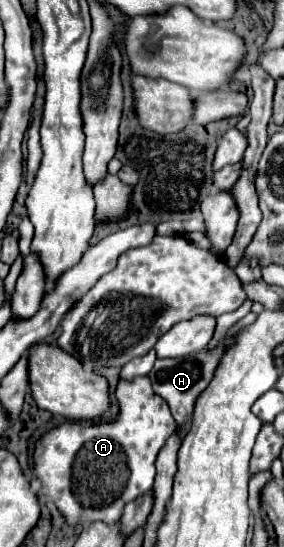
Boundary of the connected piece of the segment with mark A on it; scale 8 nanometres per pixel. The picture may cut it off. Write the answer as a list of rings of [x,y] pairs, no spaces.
[[[147,376],[119,382],[115,388],[119,414],[109,422],[63,422],[47,430],[35,444],[33,464],[43,494],[49,494],[69,526],[105,522],[117,524],[123,506],[153,488],[155,460],[177,424],[165,400],[151,388]]]

